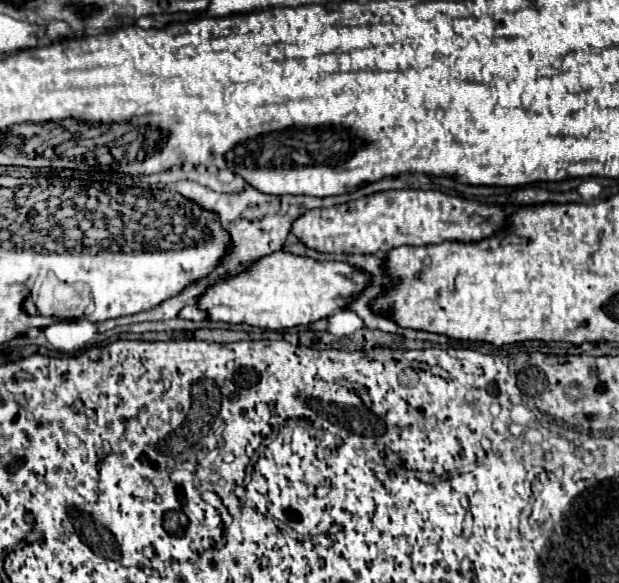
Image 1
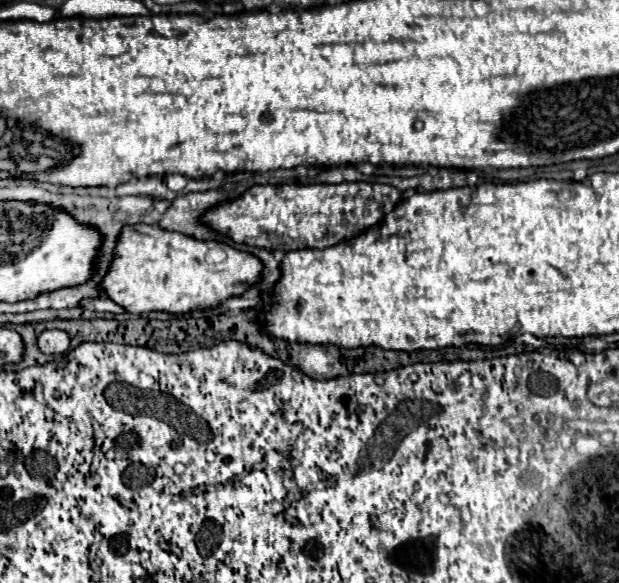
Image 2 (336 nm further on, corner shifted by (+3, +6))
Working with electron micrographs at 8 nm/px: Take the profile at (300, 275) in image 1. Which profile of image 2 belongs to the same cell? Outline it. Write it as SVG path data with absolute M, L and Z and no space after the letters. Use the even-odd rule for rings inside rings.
M144 223L126 225L120 231L120 237L114 247L114 259L102 277L98 289L104 297L112 299L128 313L150 313L150 311L166 311L166 313L188 313L194 309L210 309L218 307L220 301L242 295L248 285L256 283L262 271L262 263L244 251L232 249L226 243L218 241L196 241L182 233L170 233L160 227L150 227Z

